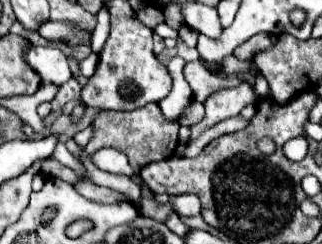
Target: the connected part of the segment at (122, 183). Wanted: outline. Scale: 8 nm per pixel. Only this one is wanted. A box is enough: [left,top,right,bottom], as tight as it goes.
[79,155,141,203]

